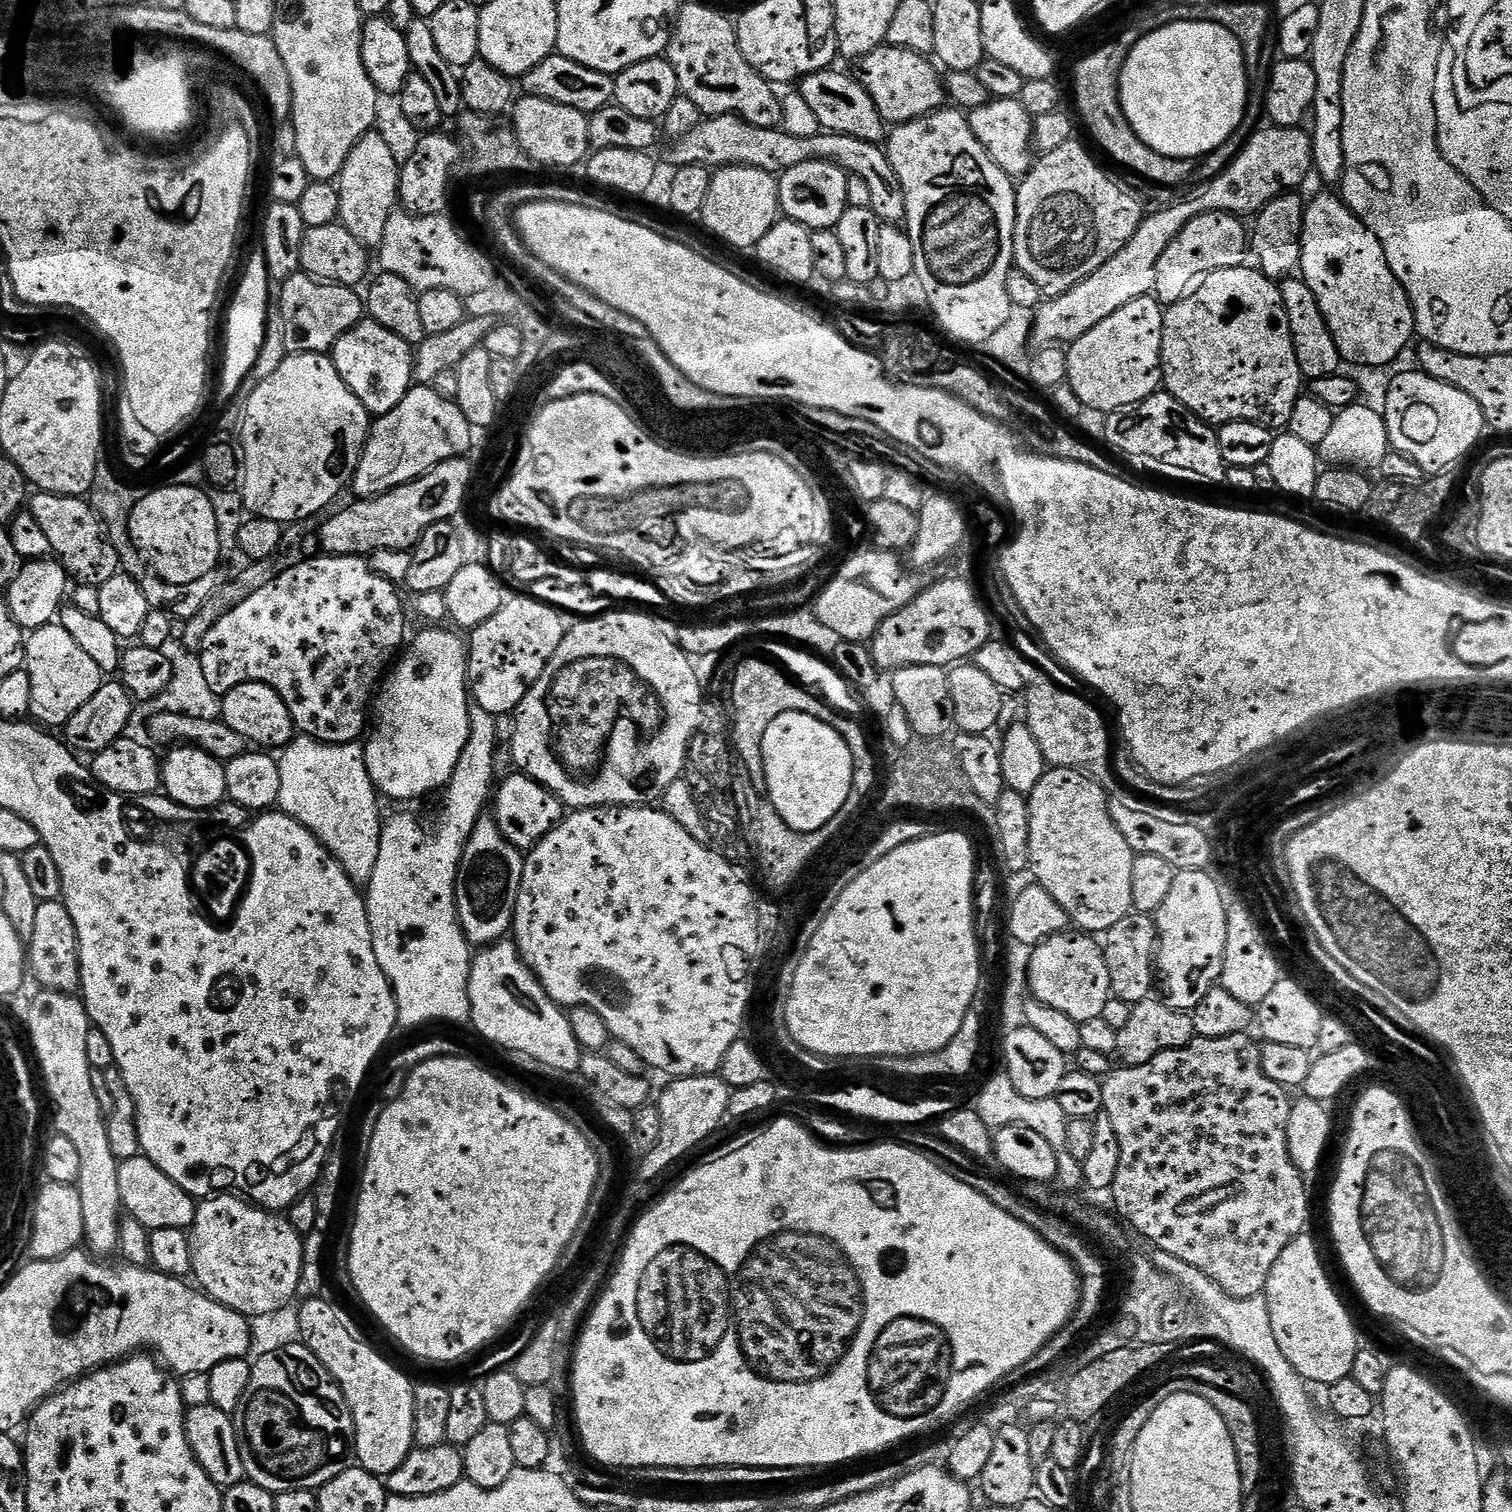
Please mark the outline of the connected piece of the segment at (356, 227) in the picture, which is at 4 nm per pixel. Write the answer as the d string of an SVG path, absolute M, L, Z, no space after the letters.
M370 130L356 143L338 177L343 211L348 211L356 219L351 221L350 226L369 245L376 246L381 243L386 222L390 214L397 211L401 167L401 161L396 161L395 150L376 133L376 130Z

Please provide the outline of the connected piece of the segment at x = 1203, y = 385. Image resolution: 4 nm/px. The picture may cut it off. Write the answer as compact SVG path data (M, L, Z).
M1248 267L1209 272L1196 286L1200 288L1193 287L1179 300L1169 303L1164 314L1160 359L1163 387L1201 420L1216 426L1230 420L1287 422L1302 395L1302 373L1277 281L1265 276L1259 267Z

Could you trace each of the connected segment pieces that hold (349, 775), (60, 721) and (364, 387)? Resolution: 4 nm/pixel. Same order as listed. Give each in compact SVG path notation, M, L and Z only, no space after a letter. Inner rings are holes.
M356 742L343 743L312 744L305 750L304 761L300 764L304 771L304 788L309 798L320 807L316 812L314 831L328 845L337 860L372 862L381 848L381 797L378 795L378 784L368 772L365 749Z
M59 622L44 624L35 629L30 636L30 677L34 683L31 711L41 725L57 724L63 726L105 683L106 673L86 650L78 644L74 634Z
M365 318L341 336L330 355L344 380L368 405L373 417L385 416L414 387L414 348L403 340L399 331L387 328L377 320Z

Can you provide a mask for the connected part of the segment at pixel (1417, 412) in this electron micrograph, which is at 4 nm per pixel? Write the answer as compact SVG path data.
M1424 370L1400 372L1393 378L1392 385L1388 388L1388 397L1384 400L1382 415L1388 427L1389 445L1399 455L1407 456L1415 465L1432 468L1428 470L1444 470L1456 466L1452 464L1458 463L1479 442L1480 435L1486 429L1484 411L1473 396L1445 380L1428 375Z

